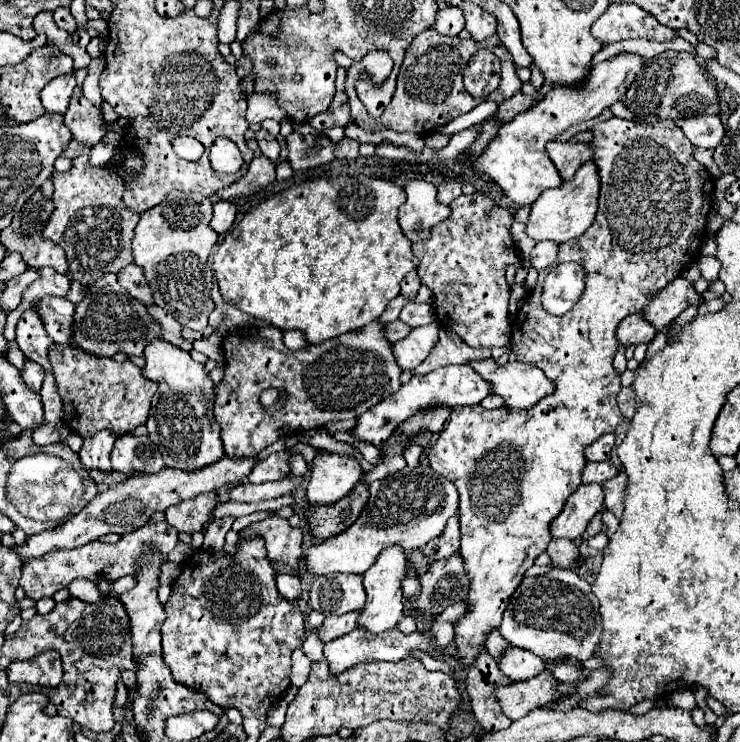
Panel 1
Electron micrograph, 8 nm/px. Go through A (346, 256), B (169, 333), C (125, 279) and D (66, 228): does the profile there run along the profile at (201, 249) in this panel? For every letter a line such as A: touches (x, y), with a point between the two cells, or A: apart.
A: touches (210, 257)
B: touches (168, 313)
C: touches (145, 280)
D: touches (133, 237)

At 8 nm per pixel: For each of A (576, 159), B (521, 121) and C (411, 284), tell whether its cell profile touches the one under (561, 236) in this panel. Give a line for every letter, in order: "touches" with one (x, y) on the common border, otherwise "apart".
A: touches (577, 170)
B: touches (544, 190)
C: apart

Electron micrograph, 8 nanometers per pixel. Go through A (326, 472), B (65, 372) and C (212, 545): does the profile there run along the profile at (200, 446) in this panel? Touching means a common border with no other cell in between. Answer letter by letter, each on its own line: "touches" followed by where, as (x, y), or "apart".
A: apart
B: touches (153, 393)
C: apart

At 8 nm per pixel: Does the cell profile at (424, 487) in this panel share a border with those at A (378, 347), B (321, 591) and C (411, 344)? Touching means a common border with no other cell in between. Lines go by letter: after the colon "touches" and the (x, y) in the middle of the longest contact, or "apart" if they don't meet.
A: apart
B: touches (338, 572)
C: apart

